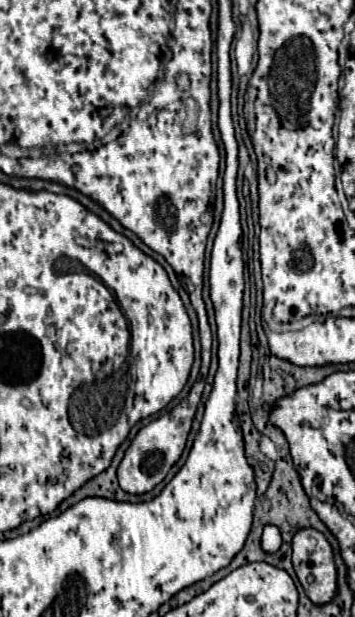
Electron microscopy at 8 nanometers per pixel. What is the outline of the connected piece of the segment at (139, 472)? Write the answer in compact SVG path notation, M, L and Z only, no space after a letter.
M203 379L197 380L190 390L189 397L181 405L173 407L169 413L163 413L159 419L151 421L137 433L137 437L133 439L131 447L125 451L125 457L117 469L117 479L123 491L131 495L143 495L153 491L165 479L169 469L179 461L191 429L193 415L201 401L204 385Z

